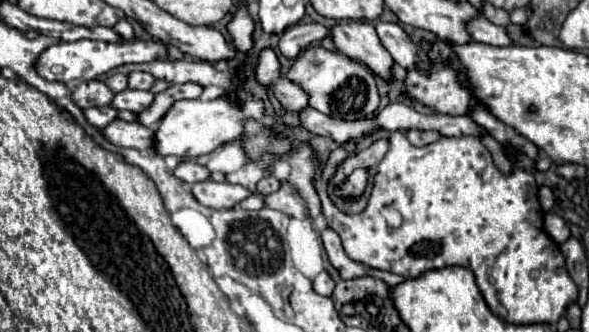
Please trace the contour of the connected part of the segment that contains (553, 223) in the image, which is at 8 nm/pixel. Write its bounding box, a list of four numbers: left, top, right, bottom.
[544,212,570,244]

